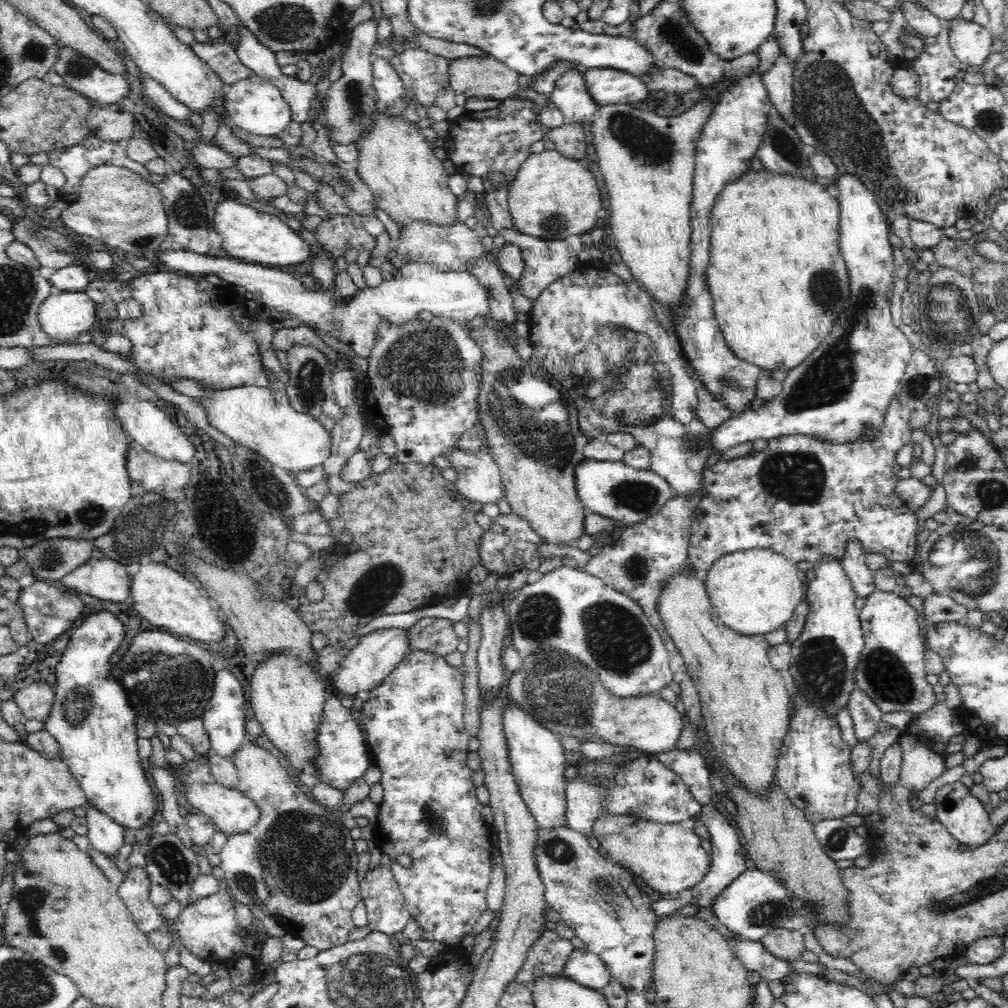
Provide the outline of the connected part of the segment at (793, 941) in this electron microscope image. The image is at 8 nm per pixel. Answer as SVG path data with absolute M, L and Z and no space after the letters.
M776 926L776 930L765 934L760 941L770 954L782 961L799 961L805 950L803 932L787 927Z

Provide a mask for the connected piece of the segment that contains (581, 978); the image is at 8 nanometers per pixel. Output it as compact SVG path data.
M574 949L569 954L563 974L569 980L598 992L612 980L608 967L599 956L584 949Z

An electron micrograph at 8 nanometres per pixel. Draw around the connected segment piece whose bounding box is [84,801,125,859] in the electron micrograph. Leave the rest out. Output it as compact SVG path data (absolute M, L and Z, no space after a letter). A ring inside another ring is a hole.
M87 801L84 804L87 807L85 815L88 821L87 837L89 838L89 849L107 854L109 858L116 859L118 850L124 844L124 830L123 825L116 824L114 820L104 814L93 806L91 802Z

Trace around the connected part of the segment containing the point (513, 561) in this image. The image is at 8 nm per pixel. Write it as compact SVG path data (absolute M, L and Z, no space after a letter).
M513 511L511 514L500 514L498 518L492 520L492 526L480 539L480 563L488 574L494 574L497 578L511 576L514 572L526 569L526 564L534 558L540 559L538 547L544 543L529 524Z

